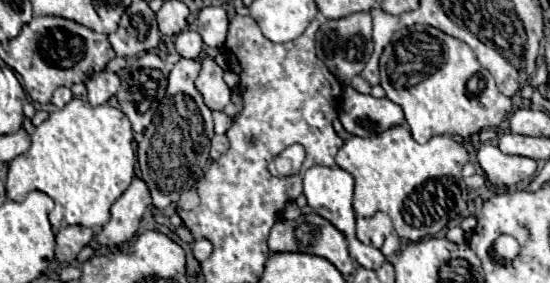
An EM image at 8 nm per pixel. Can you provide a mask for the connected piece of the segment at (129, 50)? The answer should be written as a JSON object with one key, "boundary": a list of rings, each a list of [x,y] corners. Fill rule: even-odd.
{"boundary":[[[157,26],[151,28],[151,32],[147,36],[139,36],[139,34],[129,34],[127,28],[118,27],[115,33],[108,35],[108,40],[112,45],[115,53],[119,56],[140,56],[145,50],[151,50],[151,48],[157,48],[159,44],[159,30]],[[155,34],[155,36],[153,36]]]}

